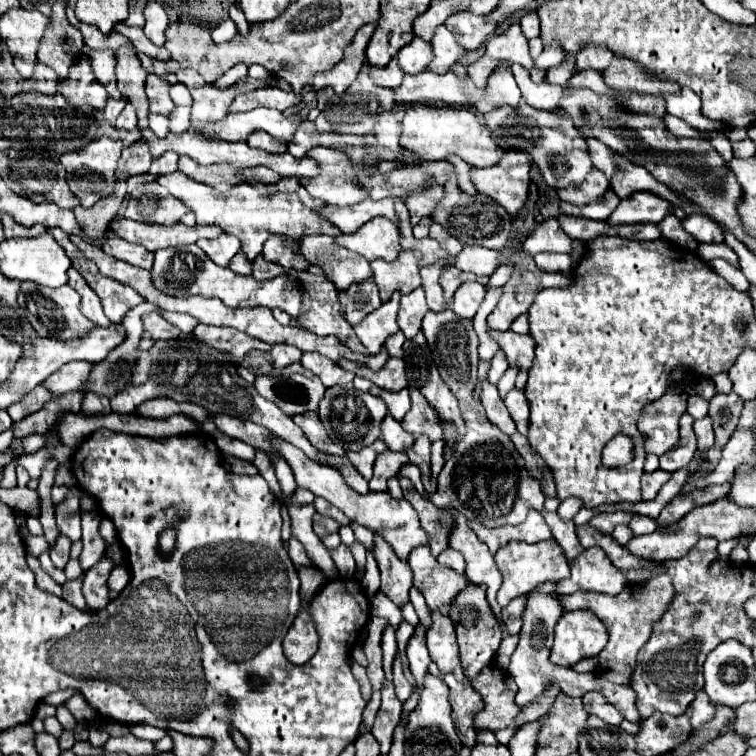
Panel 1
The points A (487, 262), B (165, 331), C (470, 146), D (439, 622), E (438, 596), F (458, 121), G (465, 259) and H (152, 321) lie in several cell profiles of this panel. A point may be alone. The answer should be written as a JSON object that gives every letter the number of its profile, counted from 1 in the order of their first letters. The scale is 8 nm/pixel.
{"A":1,"B":2,"C":3,"D":4,"E":5,"F":3,"G":1,"H":2}

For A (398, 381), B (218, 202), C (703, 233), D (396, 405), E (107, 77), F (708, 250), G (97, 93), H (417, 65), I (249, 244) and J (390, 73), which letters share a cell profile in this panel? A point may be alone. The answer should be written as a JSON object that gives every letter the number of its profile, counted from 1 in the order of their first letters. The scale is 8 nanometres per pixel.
{"A":1,"B":2,"C":3,"D":4,"E":5,"F":6,"G":7,"H":8,"I":2,"J":9}

